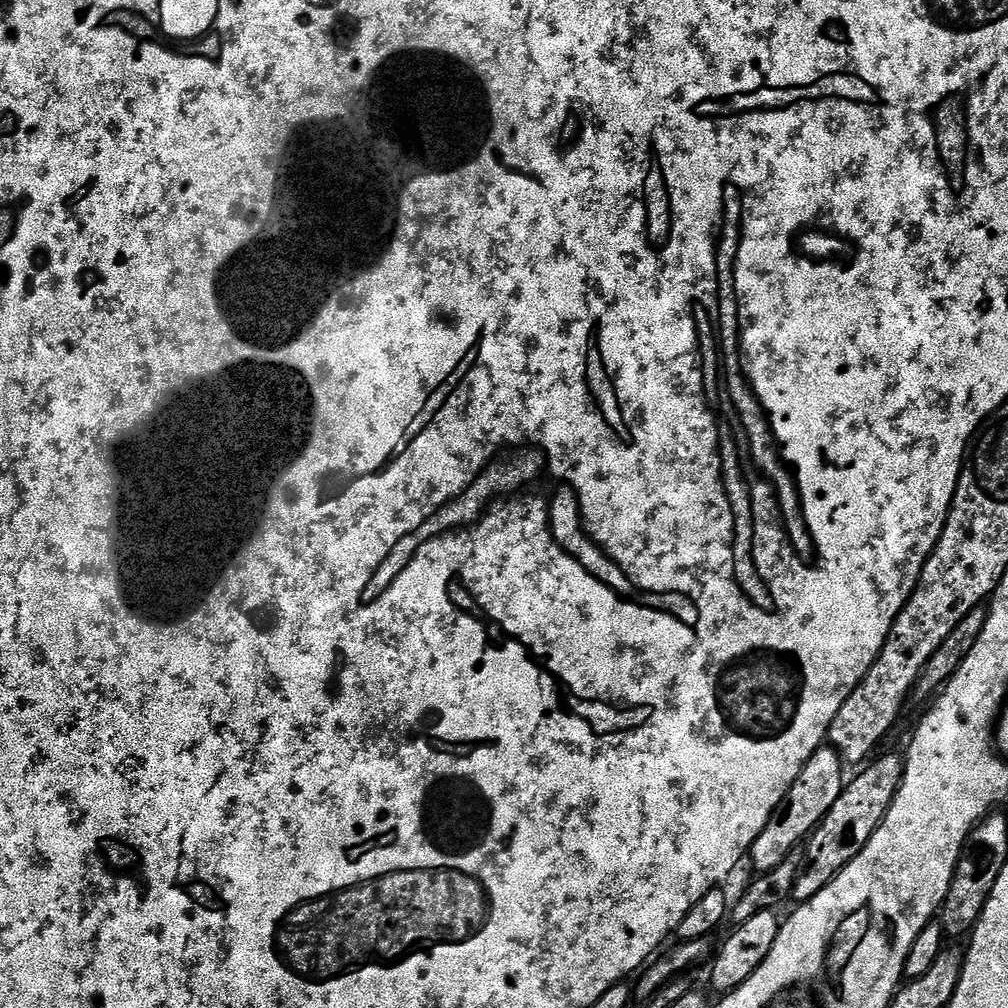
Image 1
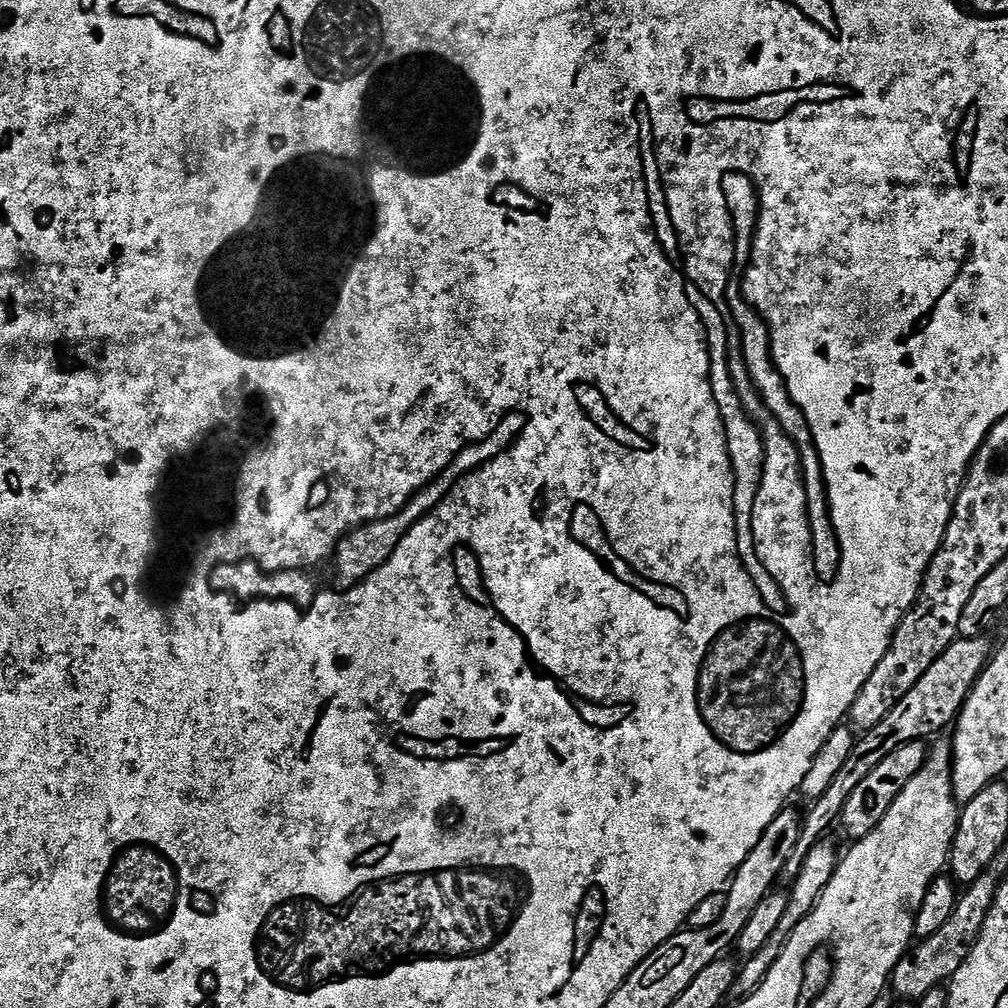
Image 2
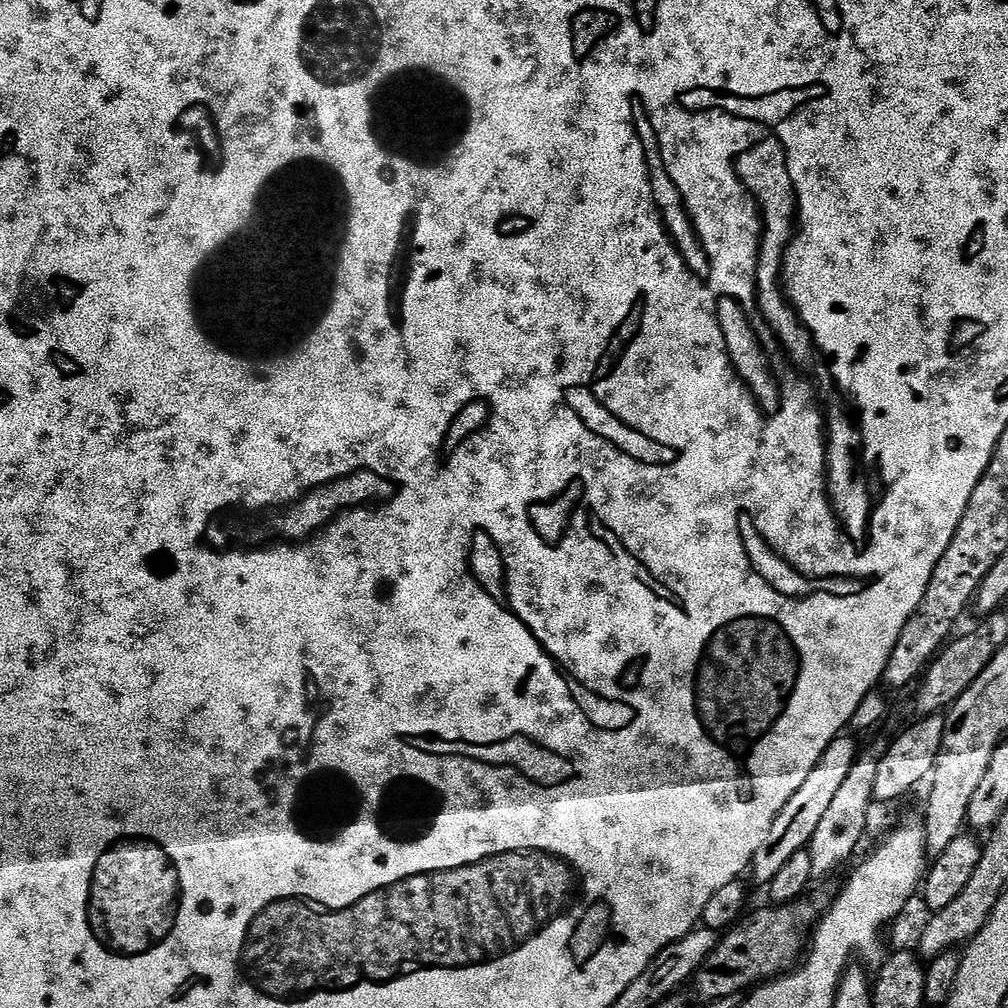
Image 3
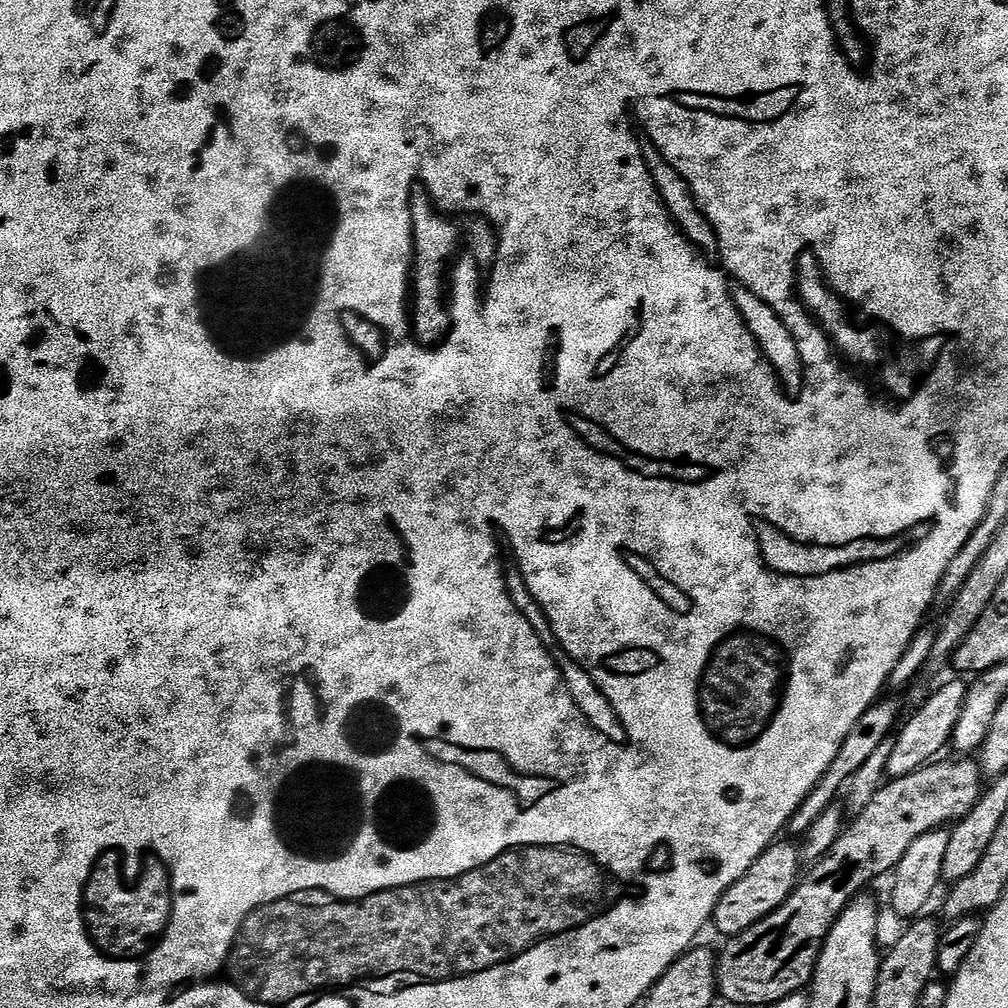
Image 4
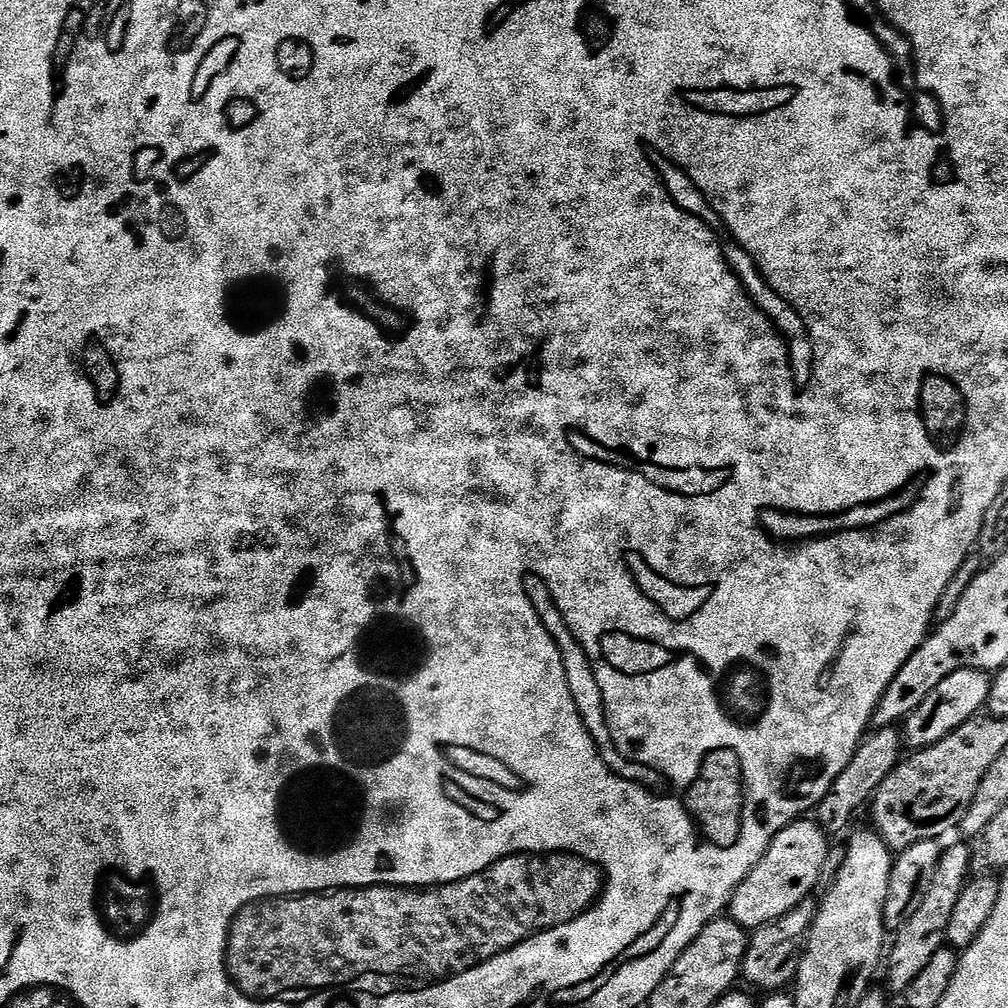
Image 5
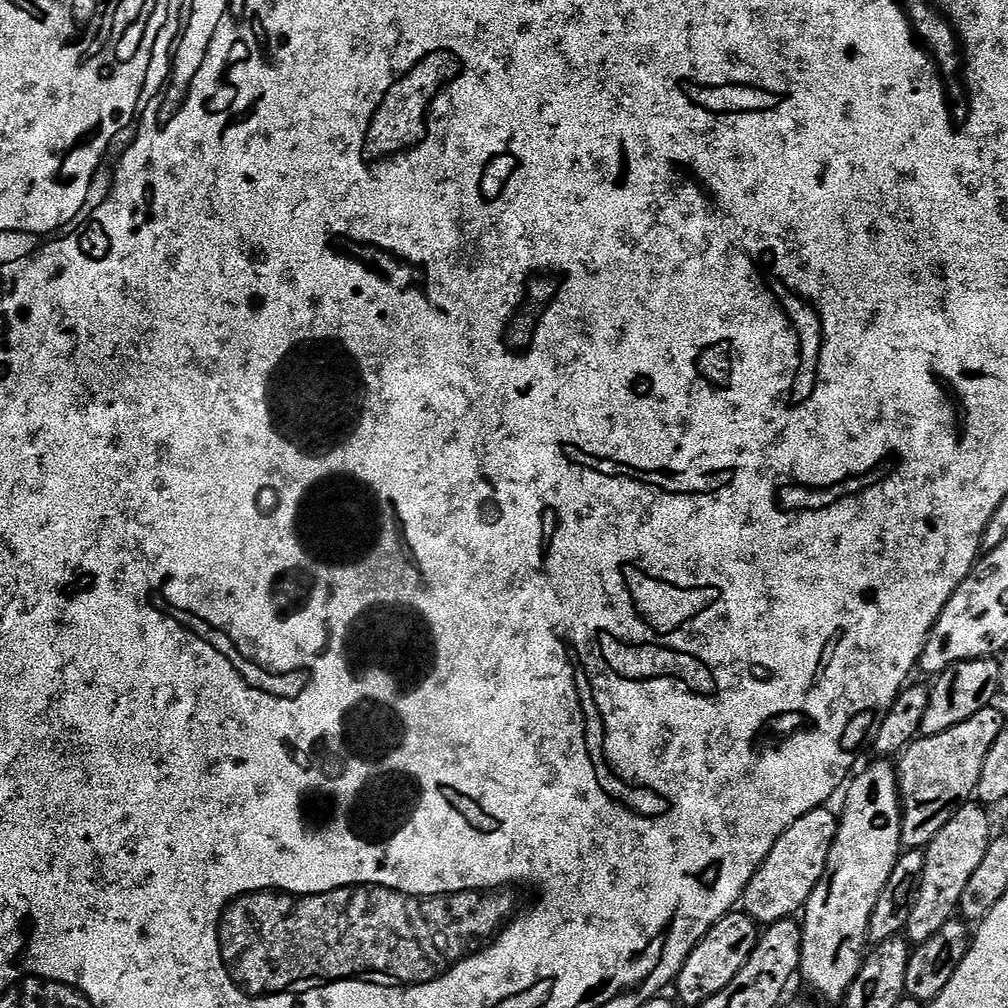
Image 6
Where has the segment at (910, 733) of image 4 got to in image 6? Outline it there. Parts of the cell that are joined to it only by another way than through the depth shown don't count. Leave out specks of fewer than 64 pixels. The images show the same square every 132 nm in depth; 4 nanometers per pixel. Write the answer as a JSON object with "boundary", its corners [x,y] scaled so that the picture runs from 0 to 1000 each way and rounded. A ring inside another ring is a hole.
{"boundary":[[[988,653],[974,655],[955,655],[953,659],[939,663],[928,672],[923,683],[923,700],[919,700],[919,708],[915,712],[914,727],[918,730],[935,728],[970,708],[970,704],[981,701],[992,686],[992,656]]]}

